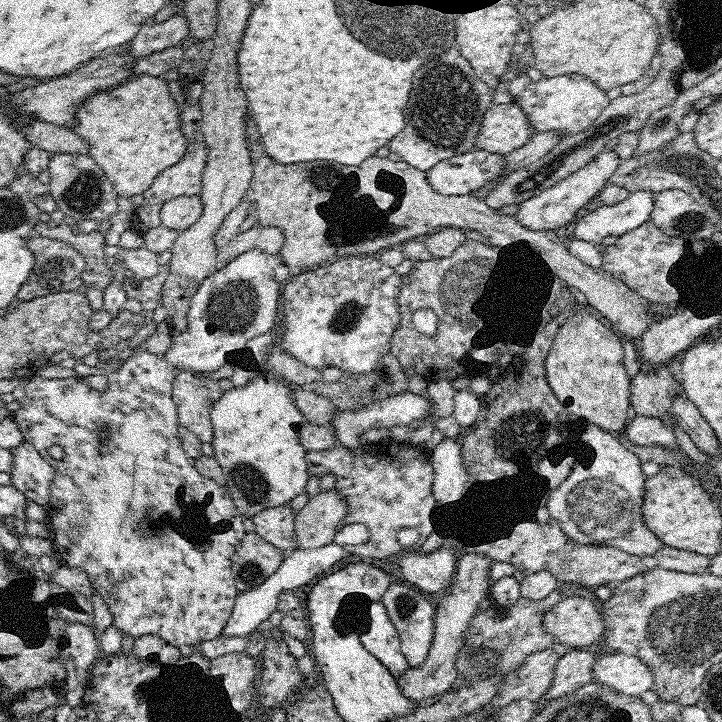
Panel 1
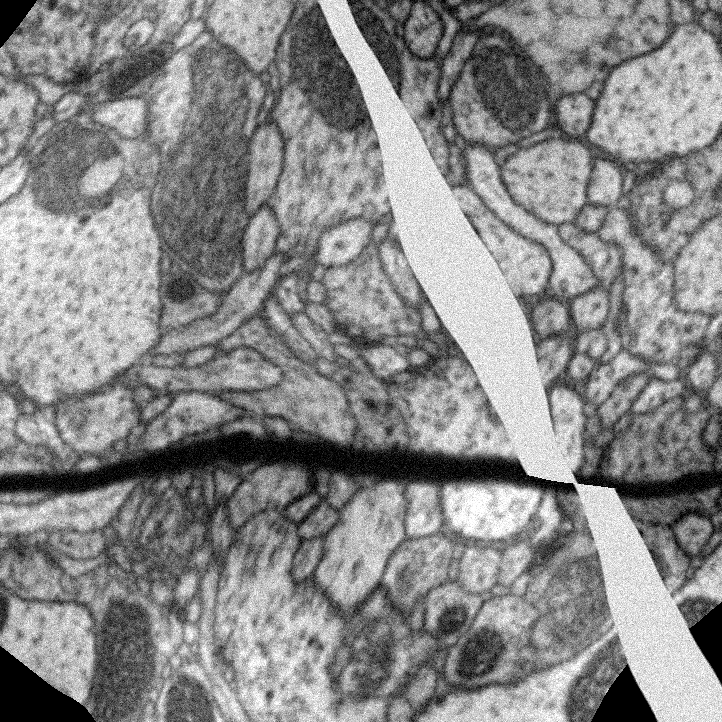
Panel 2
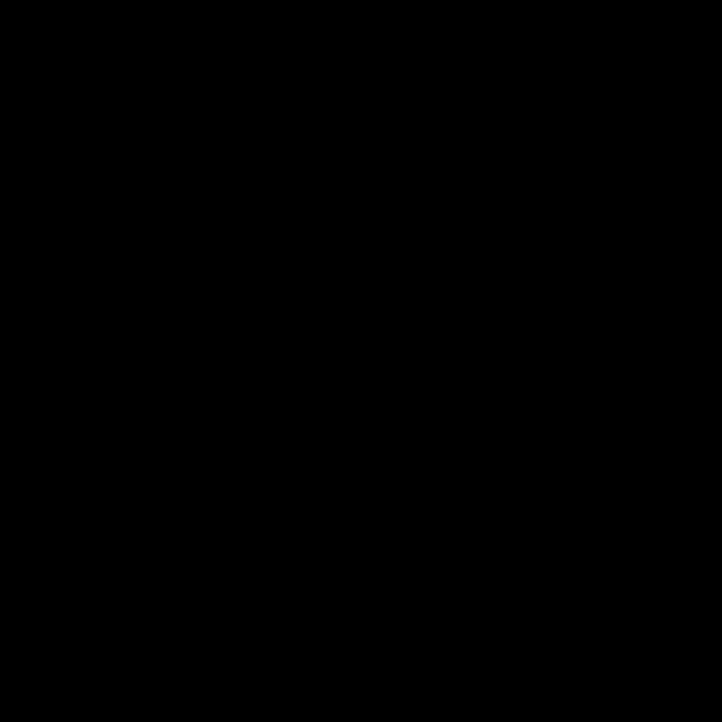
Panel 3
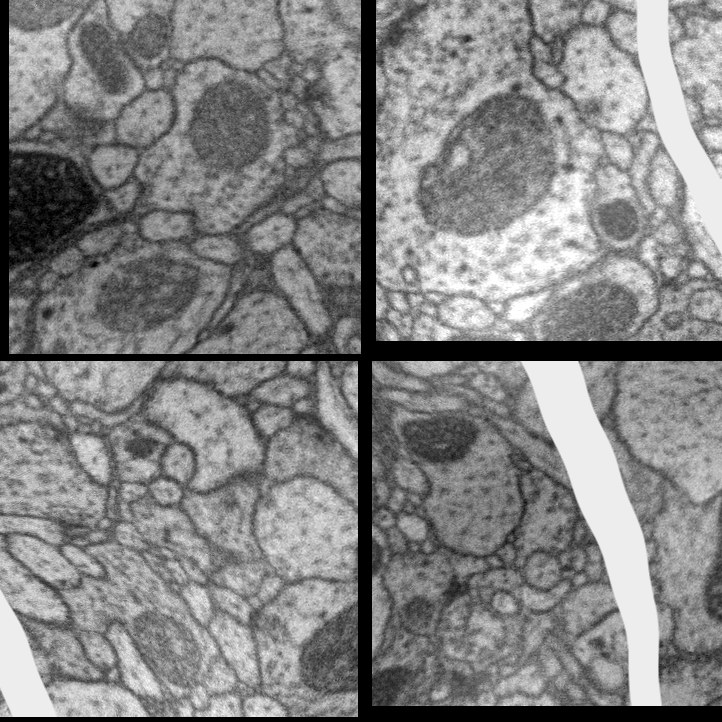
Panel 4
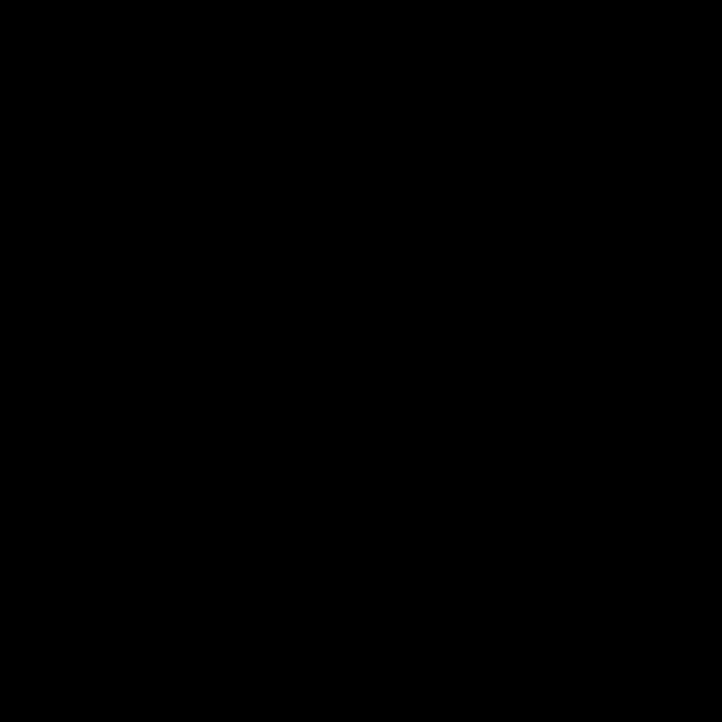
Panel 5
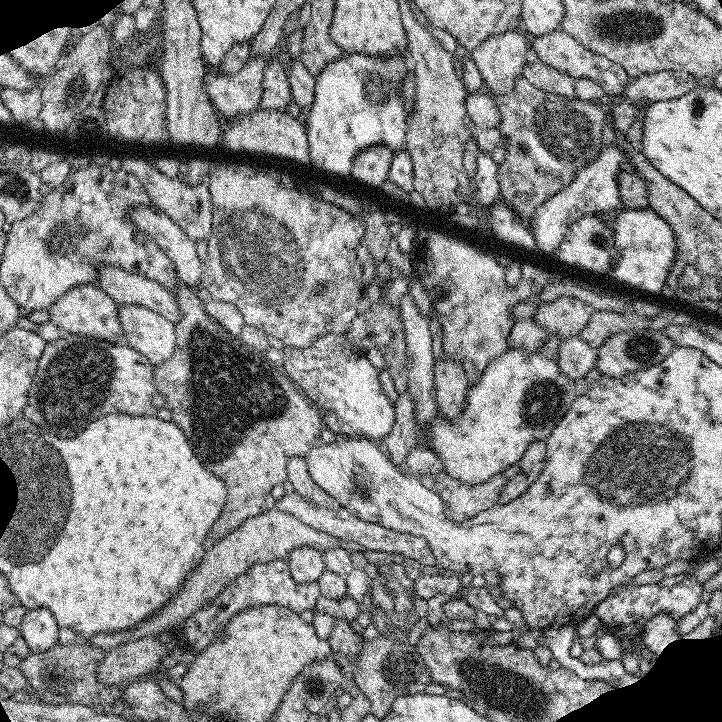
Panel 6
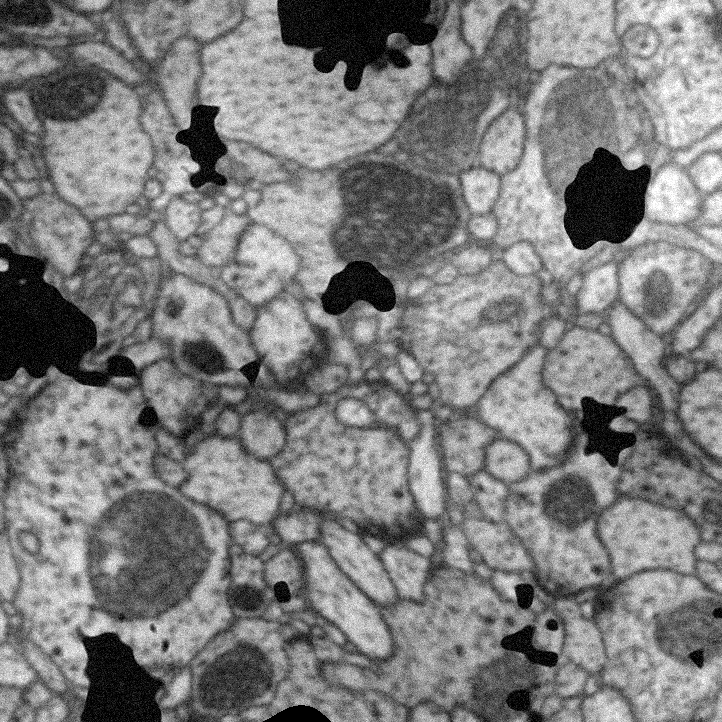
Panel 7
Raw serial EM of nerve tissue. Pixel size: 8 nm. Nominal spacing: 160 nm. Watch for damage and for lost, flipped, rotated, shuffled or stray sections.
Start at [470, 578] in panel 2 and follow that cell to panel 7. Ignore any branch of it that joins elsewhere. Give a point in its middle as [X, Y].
[283, 571]

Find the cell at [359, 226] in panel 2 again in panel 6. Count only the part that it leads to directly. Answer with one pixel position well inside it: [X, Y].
[161, 227]

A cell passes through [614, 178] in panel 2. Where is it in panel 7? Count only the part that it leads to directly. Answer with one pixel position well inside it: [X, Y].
[636, 404]

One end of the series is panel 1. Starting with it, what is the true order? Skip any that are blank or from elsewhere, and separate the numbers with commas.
1, 6, 4, 7, 2

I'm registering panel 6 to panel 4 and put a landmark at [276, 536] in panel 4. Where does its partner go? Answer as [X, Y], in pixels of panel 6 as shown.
[398, 42]

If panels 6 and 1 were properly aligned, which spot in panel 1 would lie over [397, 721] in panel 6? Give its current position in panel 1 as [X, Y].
[8, 251]

